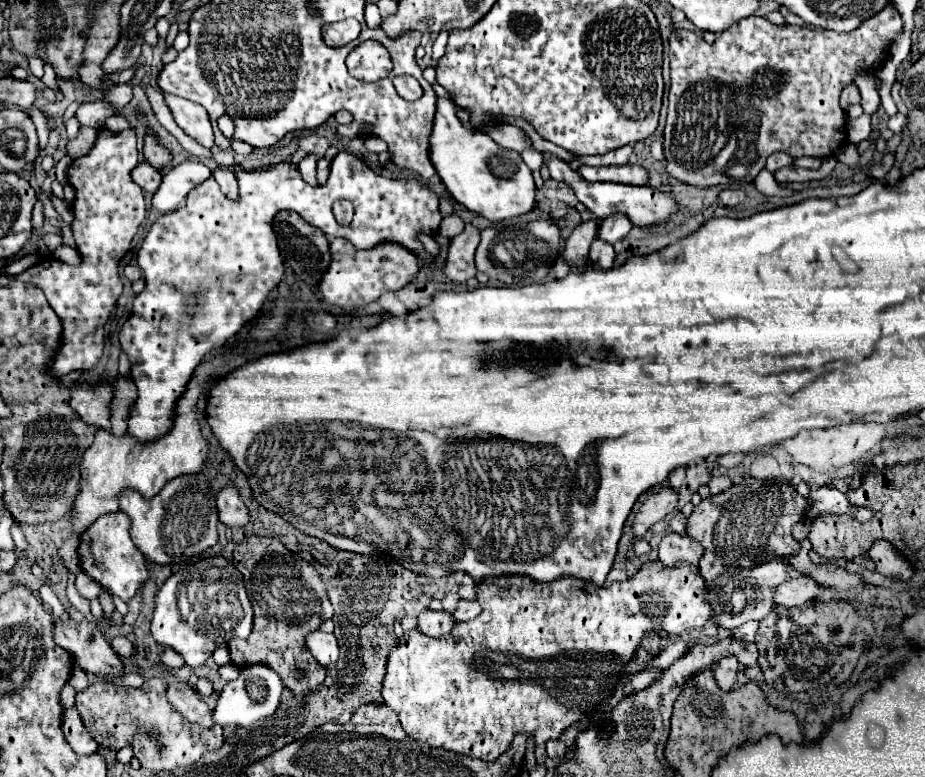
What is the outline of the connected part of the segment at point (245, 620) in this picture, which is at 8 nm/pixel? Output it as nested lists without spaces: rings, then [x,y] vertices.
[[[223,556],[201,558],[189,568],[171,574],[155,592],[151,634],[157,644],[171,646],[183,654],[185,662],[193,668],[211,658],[219,644],[225,644],[233,636],[249,636],[251,624],[253,610],[245,592],[243,576],[233,562]]]

